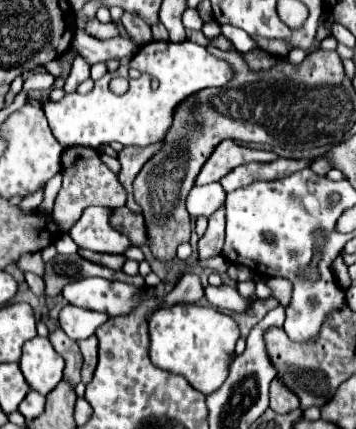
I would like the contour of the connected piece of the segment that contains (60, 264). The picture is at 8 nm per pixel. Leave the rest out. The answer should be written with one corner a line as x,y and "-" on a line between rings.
55,255
47,265
45,265
45,297
59,297
65,283
83,279
83,277
103,277
103,279
113,279
113,281
125,281
133,285
145,285
141,275
129,277
123,271
113,271
109,267
91,263
83,259
81,255

